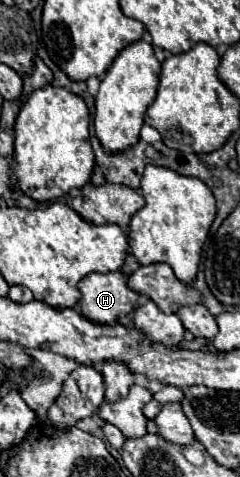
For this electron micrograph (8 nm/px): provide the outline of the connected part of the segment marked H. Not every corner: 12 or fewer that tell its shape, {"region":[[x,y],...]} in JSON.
{"region":[[121,271],[79,281],[79,311],[111,325],[139,295]]}

